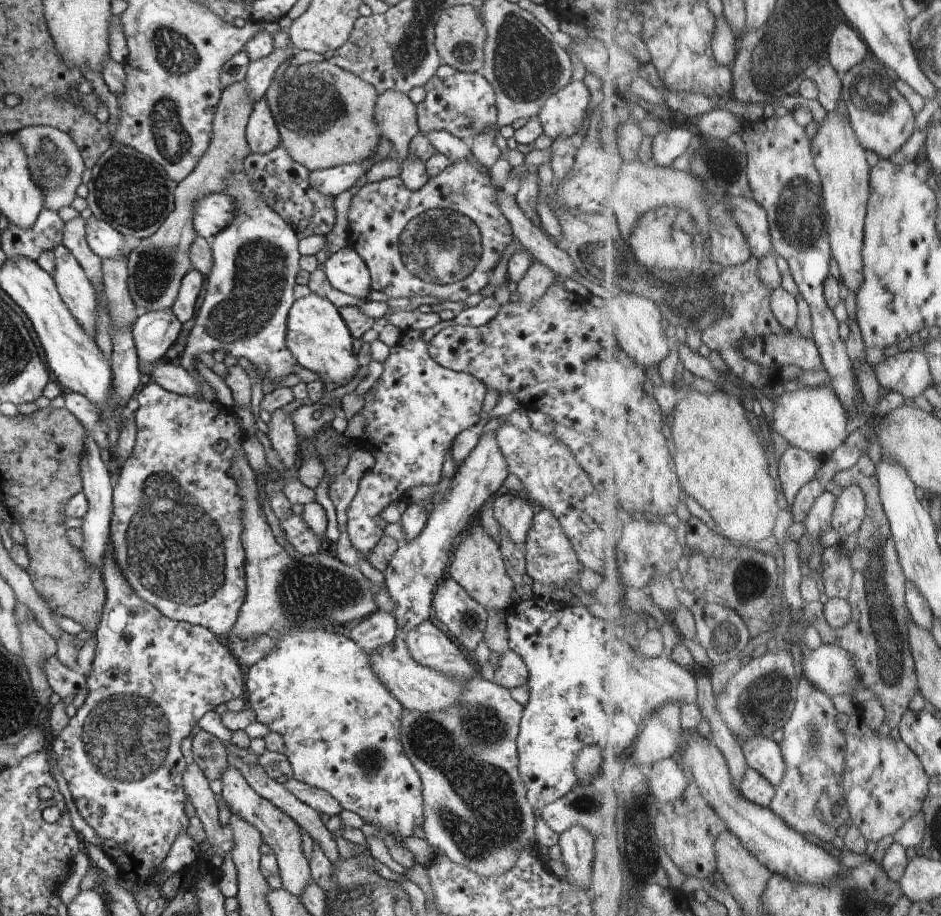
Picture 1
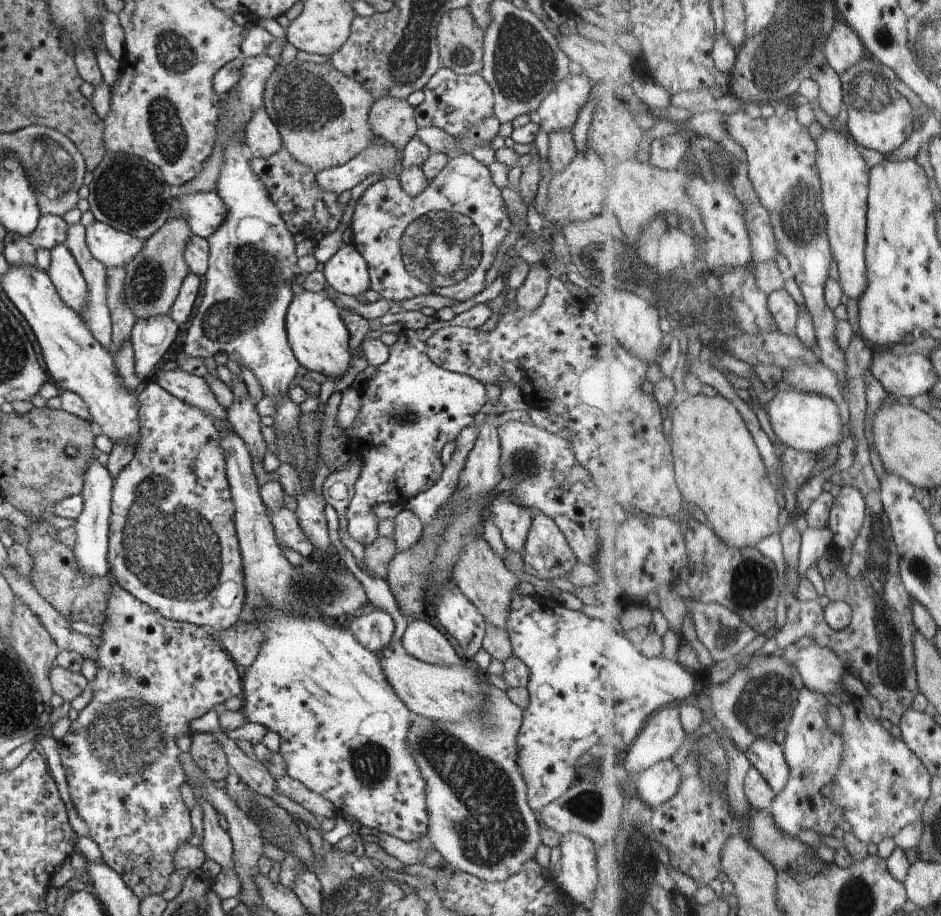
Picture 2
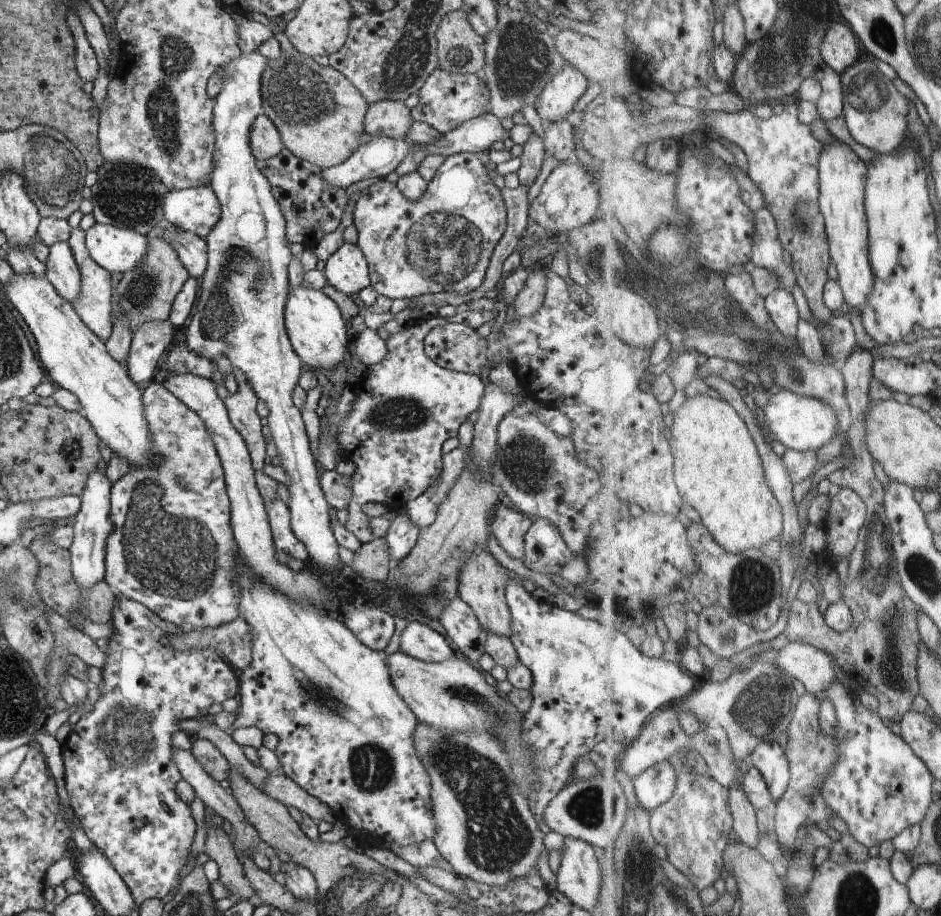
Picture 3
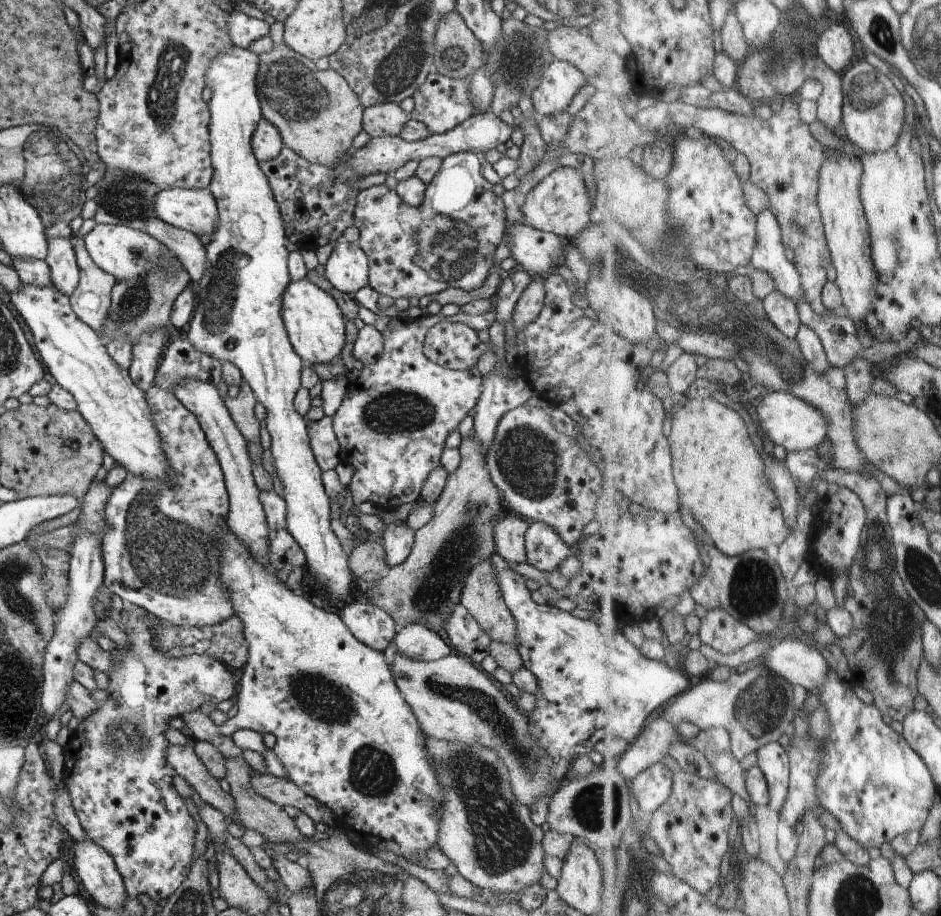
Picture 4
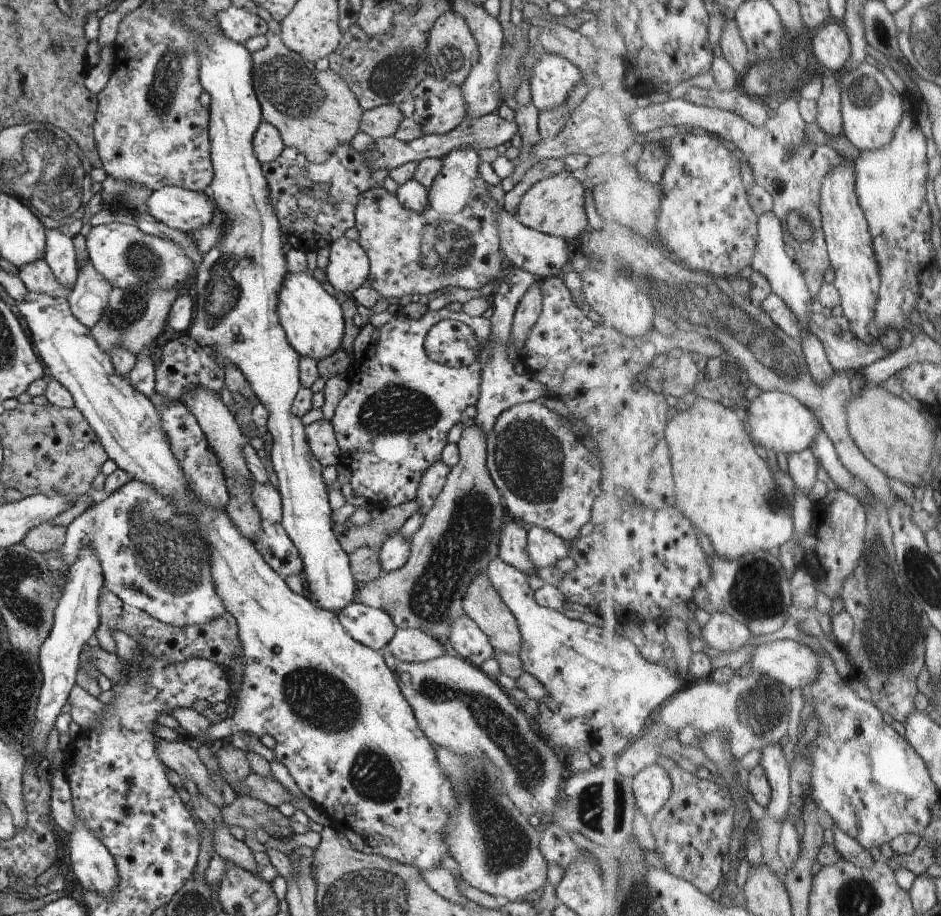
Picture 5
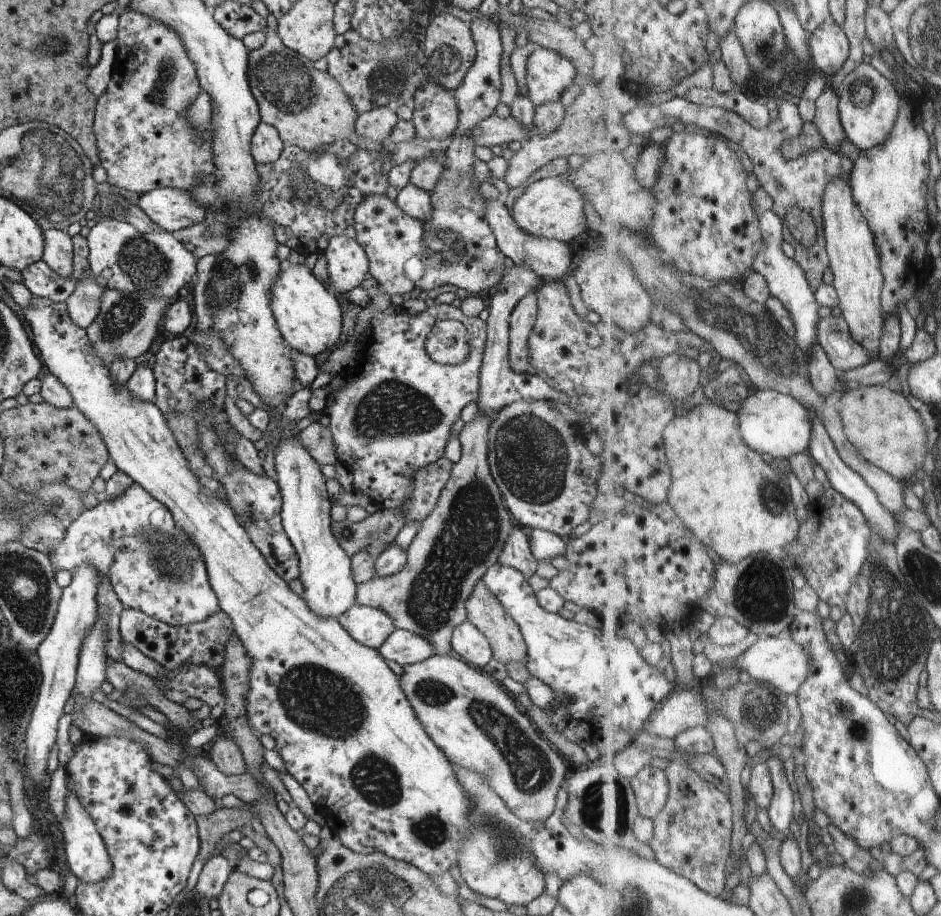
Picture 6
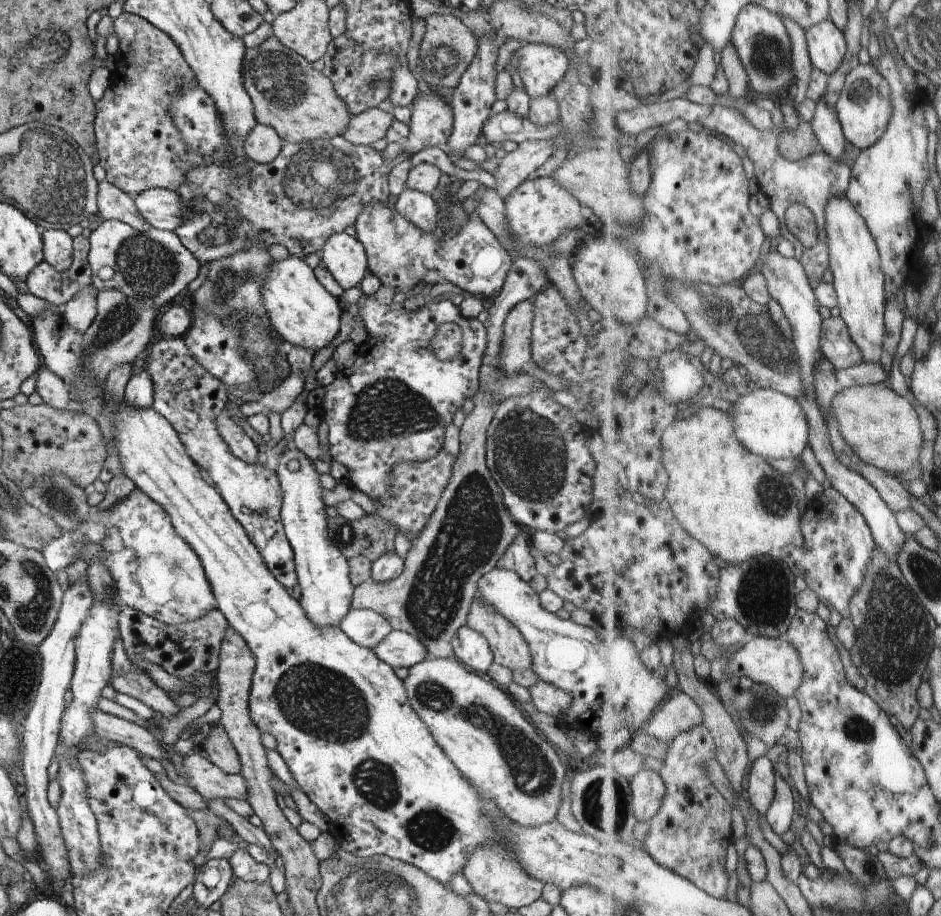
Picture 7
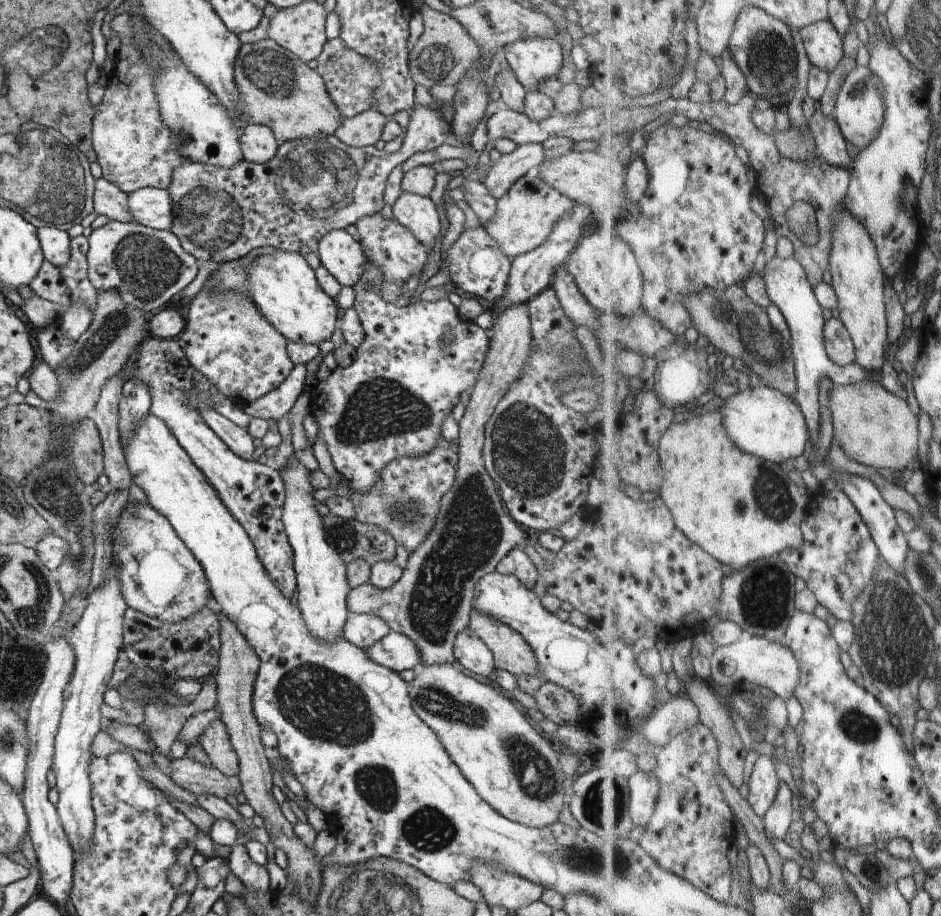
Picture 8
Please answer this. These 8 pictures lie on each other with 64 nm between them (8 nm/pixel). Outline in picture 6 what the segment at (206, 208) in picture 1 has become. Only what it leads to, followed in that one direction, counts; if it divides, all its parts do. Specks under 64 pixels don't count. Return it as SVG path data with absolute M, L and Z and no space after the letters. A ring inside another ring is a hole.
M158 187L144 193L138 206L150 220L169 233L178 233L187 226L204 222L206 210L190 191Z

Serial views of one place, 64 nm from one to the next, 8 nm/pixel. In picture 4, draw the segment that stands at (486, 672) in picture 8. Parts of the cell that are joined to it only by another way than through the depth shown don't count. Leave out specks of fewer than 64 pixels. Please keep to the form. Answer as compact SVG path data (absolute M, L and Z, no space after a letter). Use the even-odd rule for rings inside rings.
M458 602L450 614L450 618L443 625L450 642L454 648L468 656L475 665L480 664L488 656L488 646L491 638L485 630L475 621L474 616Z

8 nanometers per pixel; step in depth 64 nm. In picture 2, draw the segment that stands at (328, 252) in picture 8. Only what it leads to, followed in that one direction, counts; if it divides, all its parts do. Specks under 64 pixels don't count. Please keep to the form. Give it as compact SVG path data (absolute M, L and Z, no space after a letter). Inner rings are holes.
M351 243L345 244L325 262L324 276L334 290L362 298L370 289L371 278L366 259Z

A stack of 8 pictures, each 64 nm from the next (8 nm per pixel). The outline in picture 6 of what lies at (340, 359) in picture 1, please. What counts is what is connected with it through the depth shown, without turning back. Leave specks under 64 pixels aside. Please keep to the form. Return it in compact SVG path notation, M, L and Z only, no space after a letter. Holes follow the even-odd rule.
M287 260L281 264L280 274L270 290L270 308L278 330L291 349L320 360L338 346L342 331L340 304L306 264L290 264Z

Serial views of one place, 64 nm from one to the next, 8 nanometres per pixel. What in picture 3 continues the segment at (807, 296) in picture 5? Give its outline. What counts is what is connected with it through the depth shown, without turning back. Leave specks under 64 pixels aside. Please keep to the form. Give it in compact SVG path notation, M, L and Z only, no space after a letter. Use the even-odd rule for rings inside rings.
M764 207L757 211L757 242L752 264L766 266L782 274L784 287L792 289L799 284L799 276L793 266L786 264L786 247L780 237L780 226L774 211Z

